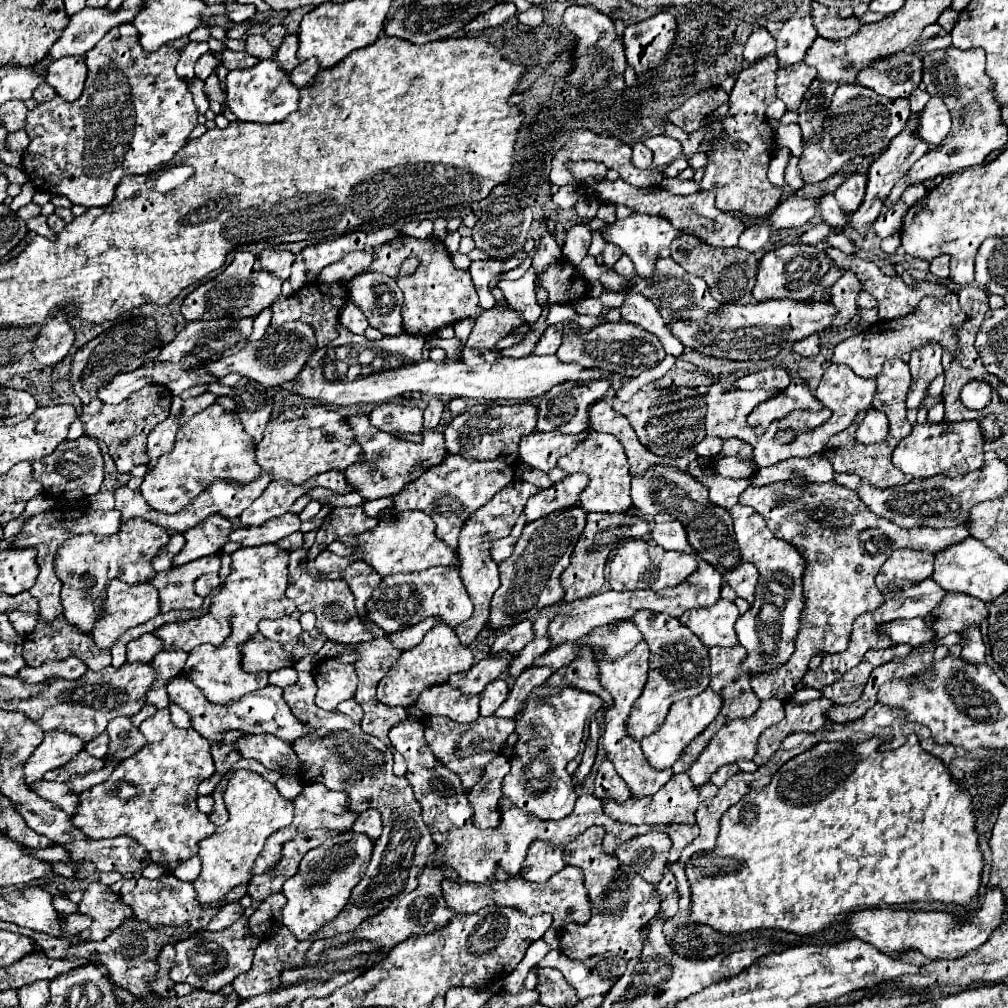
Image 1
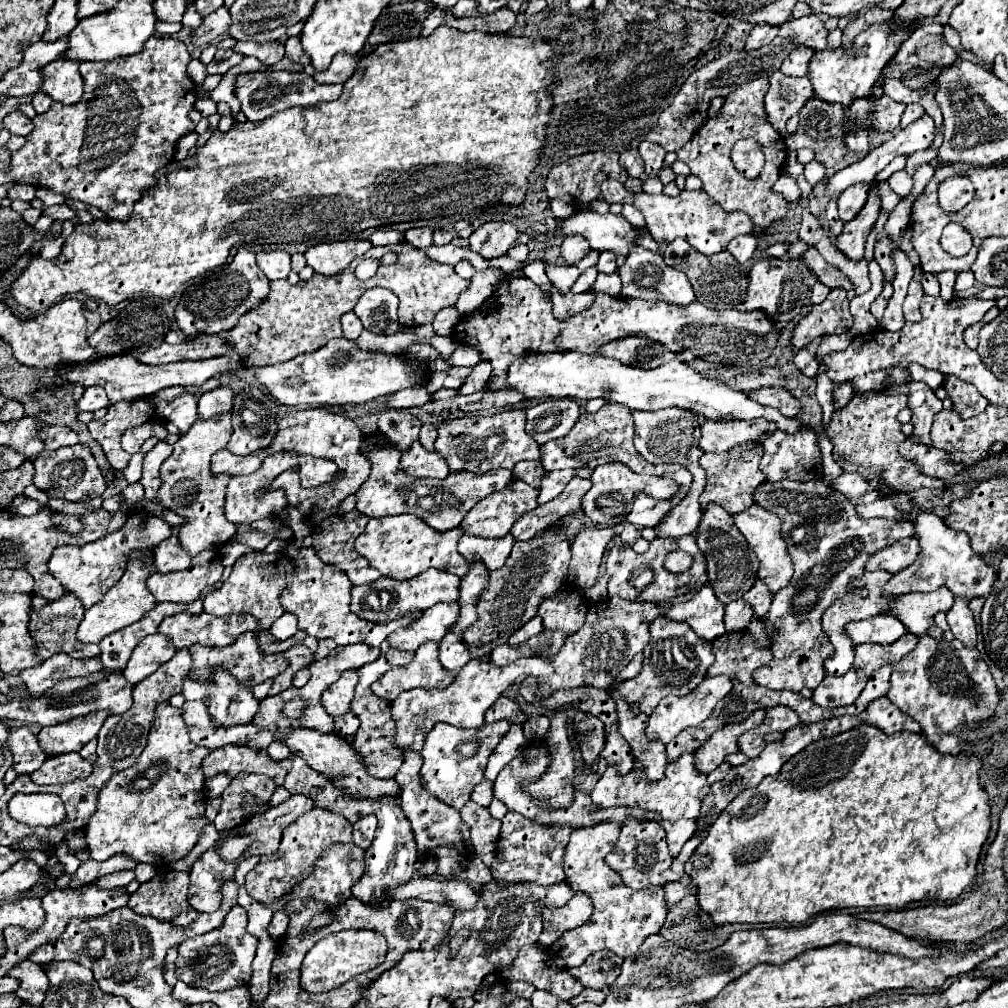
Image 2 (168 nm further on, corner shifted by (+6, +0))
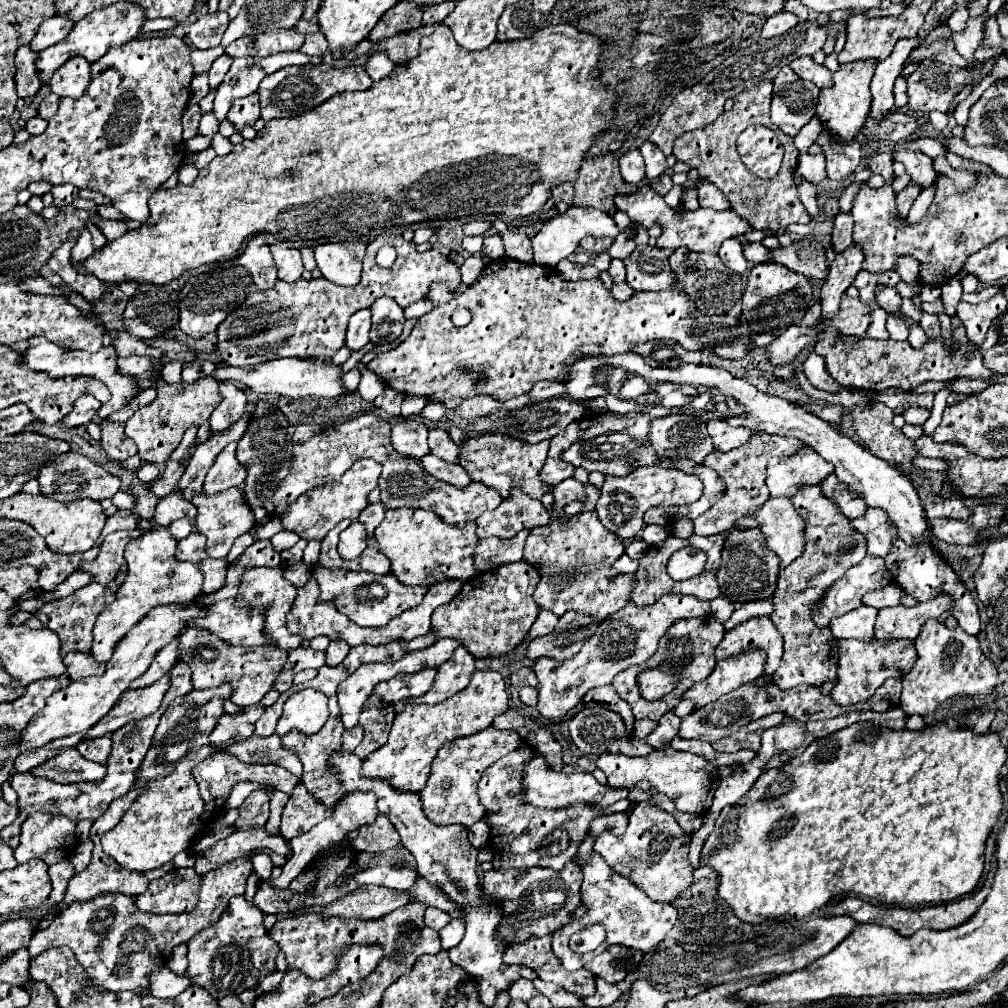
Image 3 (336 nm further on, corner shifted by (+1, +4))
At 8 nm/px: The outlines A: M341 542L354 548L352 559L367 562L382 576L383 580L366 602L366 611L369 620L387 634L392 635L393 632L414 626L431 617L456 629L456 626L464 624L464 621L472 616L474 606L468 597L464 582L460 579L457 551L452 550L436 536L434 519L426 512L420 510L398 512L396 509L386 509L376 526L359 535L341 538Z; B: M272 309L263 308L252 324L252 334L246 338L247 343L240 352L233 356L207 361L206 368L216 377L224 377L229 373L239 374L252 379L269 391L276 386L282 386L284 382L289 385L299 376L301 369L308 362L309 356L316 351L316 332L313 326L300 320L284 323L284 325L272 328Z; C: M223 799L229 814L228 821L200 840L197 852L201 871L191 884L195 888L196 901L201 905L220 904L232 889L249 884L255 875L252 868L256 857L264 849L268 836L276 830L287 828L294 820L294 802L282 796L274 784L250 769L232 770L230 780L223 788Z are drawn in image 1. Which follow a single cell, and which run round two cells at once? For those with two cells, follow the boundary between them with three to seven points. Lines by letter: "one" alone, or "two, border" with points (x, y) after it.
A: two, border (457, 566), (436, 565), (421, 571), (388, 574), (383, 579)
B: two, border (270, 325), (259, 340), (252, 340), (247, 343)
C: one

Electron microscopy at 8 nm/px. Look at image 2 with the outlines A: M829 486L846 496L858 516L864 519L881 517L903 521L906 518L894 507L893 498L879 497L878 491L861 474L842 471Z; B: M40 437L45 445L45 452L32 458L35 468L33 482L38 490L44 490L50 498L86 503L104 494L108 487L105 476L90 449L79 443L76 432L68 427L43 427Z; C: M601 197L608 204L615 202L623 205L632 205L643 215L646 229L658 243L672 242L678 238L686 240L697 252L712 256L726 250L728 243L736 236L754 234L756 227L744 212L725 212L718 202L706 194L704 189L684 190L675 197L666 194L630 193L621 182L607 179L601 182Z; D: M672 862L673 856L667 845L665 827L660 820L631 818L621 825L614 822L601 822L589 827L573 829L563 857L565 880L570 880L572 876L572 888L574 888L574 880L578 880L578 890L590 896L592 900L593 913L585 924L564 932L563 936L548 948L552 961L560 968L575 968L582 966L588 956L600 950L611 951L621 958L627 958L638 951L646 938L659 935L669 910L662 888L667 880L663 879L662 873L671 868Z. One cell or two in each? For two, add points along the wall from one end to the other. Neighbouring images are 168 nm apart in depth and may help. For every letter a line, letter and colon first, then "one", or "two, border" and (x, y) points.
A: one
B: two, border (79, 443), (62, 447), (45, 452)
C: one
D: two, border (621, 825), (617, 839), (604, 860), (622, 881), (633, 889), (661, 887)

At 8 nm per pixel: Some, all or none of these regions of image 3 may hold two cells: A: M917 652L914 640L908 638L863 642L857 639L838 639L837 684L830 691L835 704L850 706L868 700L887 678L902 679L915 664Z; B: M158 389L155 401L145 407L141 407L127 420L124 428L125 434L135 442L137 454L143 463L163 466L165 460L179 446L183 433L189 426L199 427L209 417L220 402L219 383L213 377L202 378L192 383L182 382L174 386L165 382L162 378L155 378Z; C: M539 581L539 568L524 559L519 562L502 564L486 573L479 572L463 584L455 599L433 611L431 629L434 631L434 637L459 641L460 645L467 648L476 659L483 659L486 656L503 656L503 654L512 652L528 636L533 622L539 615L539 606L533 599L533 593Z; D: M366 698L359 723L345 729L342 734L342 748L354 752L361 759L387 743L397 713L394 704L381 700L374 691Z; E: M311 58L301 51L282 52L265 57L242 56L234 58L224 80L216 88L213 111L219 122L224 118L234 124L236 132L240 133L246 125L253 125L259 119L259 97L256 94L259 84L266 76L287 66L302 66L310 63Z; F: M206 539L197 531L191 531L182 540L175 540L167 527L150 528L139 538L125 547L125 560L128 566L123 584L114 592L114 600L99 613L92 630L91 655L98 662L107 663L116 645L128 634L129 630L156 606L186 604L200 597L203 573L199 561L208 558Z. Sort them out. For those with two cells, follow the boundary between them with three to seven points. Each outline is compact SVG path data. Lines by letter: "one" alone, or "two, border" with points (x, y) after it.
A: one
B: one
C: one
D: two, border (359, 723), (363, 734), (354, 751)
E: two, border (255, 93), (253, 92), (244, 98), (237, 99), (230, 106), (225, 115), (226, 117)
F: two, border (177, 541), (174, 556), (177, 559), (198, 565)

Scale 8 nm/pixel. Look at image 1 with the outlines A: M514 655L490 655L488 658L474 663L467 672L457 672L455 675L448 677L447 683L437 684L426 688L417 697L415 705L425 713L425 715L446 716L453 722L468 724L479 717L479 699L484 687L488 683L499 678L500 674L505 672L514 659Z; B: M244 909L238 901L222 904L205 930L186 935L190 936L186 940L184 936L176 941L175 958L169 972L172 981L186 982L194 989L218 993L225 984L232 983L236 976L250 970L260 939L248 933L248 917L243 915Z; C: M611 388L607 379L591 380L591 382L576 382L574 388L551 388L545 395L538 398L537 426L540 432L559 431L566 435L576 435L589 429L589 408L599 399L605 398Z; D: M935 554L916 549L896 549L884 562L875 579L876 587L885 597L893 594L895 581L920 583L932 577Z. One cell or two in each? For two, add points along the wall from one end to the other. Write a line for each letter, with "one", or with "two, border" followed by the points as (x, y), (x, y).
A: two, border (446, 683), (459, 689), (466, 695), (478, 695)
B: two, border (242, 914), (228, 927), (215, 931), (204, 930)
C: one
D: one

